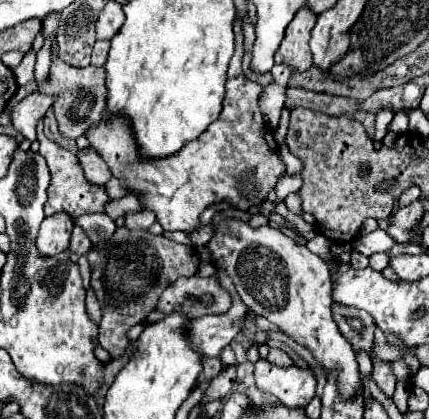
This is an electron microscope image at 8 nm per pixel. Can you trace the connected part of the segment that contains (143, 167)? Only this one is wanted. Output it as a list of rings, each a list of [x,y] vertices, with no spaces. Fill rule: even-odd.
[[[240,18],[234,22],[234,34],[236,52],[228,66],[222,112],[200,138],[186,142],[180,152],[164,158],[142,156],[134,128],[130,126],[128,118],[122,118],[122,114],[106,114],[98,124],[86,130],[90,146],[108,164],[112,176],[120,180],[122,188],[130,190],[140,200],[142,208],[152,210],[162,228],[168,232],[196,230],[202,210],[216,202],[230,202],[240,210],[252,212],[254,202],[262,202],[286,170],[284,162],[276,154],[274,134],[268,128],[258,106],[262,86],[248,80],[242,72],[244,34]]]

